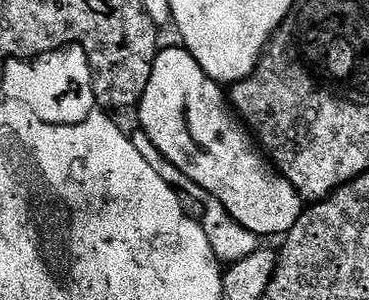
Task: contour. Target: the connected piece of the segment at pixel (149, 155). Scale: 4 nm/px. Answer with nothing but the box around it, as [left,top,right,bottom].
[130,129,260,265]

